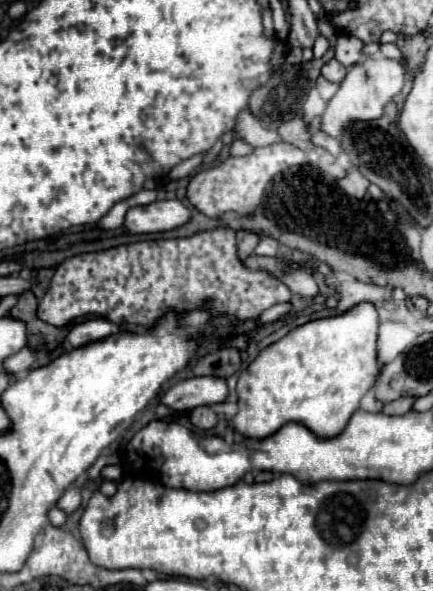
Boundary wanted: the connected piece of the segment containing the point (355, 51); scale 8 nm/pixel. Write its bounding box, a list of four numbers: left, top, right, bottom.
[335,35,363,67]

